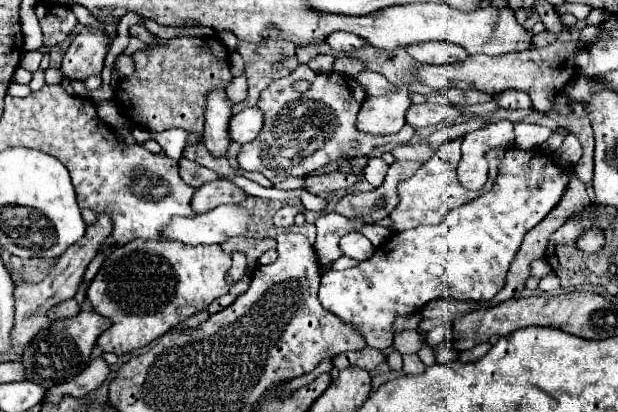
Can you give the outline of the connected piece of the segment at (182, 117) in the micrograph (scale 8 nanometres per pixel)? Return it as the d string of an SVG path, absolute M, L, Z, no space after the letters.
M132 26L130 36L142 40L146 44L144 50L138 50L132 54L134 60L134 74L128 78L122 78L114 92L114 104L118 106L120 114L132 122L138 128L148 130L150 134L158 134L170 128L184 128L188 132L202 138L204 133L204 106L206 106L206 94L212 88L226 88L232 80L230 74L230 60L228 60L228 48L220 42L220 38L210 36L176 36L170 40L164 40L152 32L148 32L144 26Z

